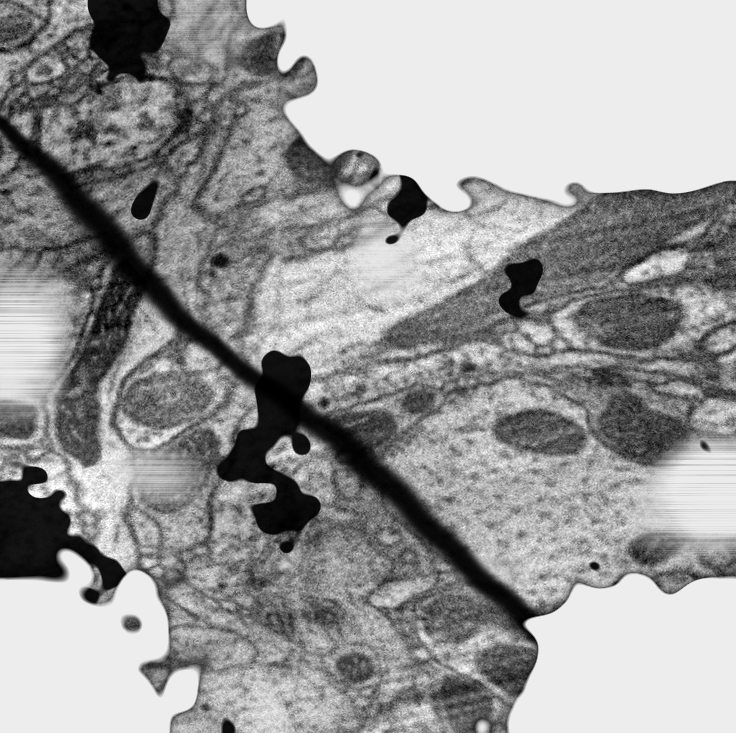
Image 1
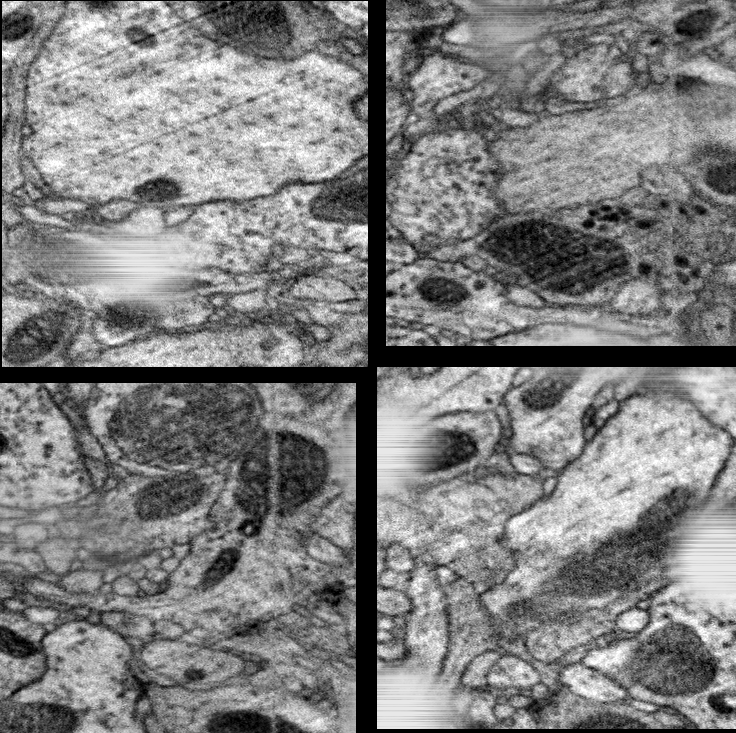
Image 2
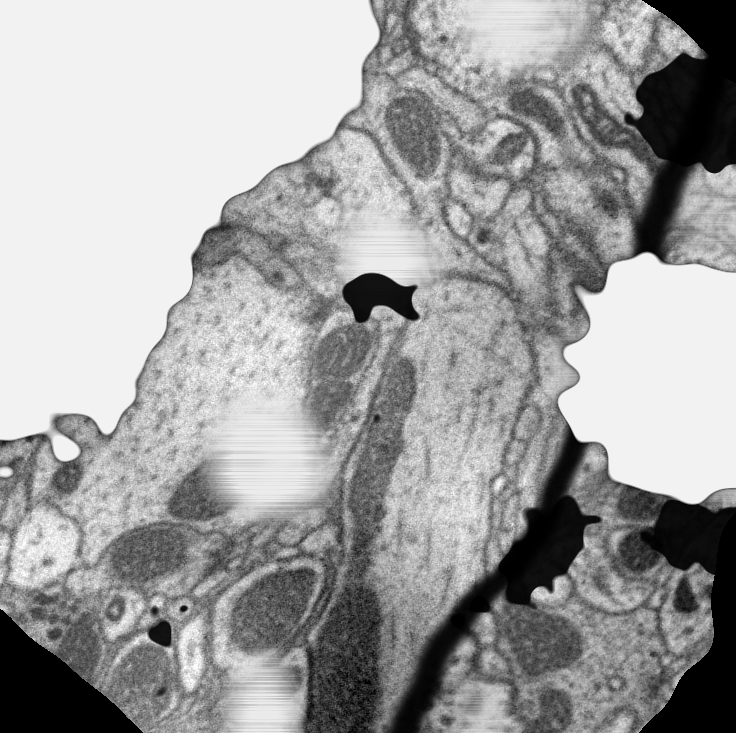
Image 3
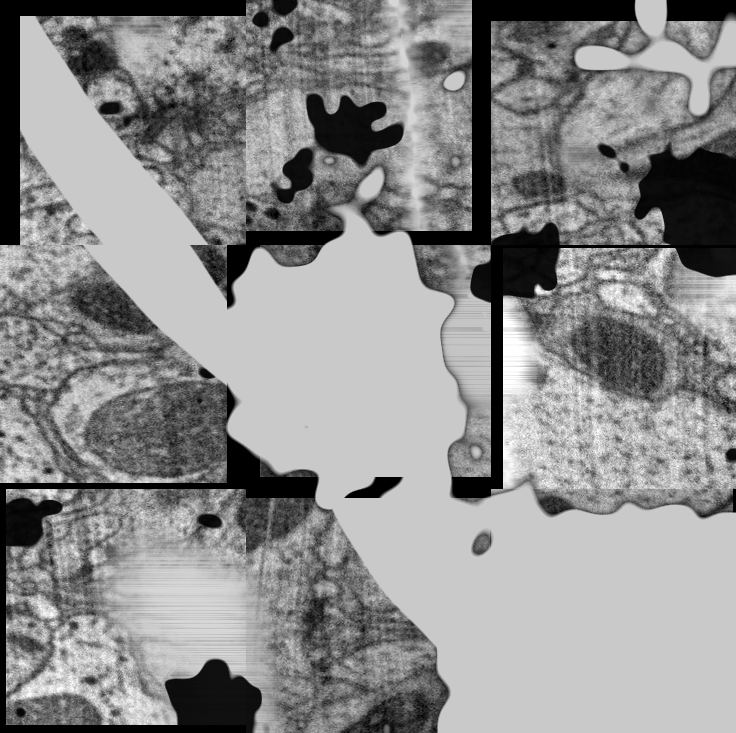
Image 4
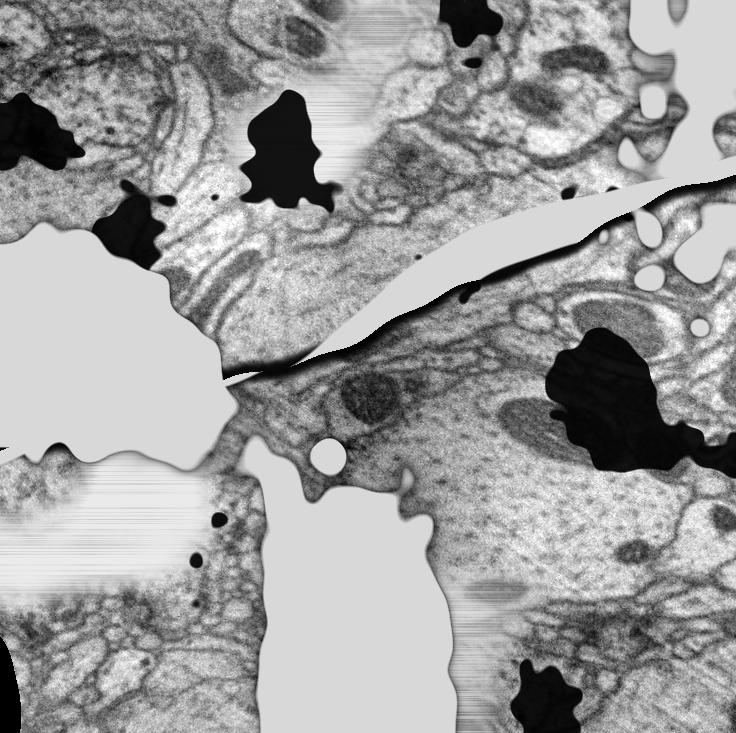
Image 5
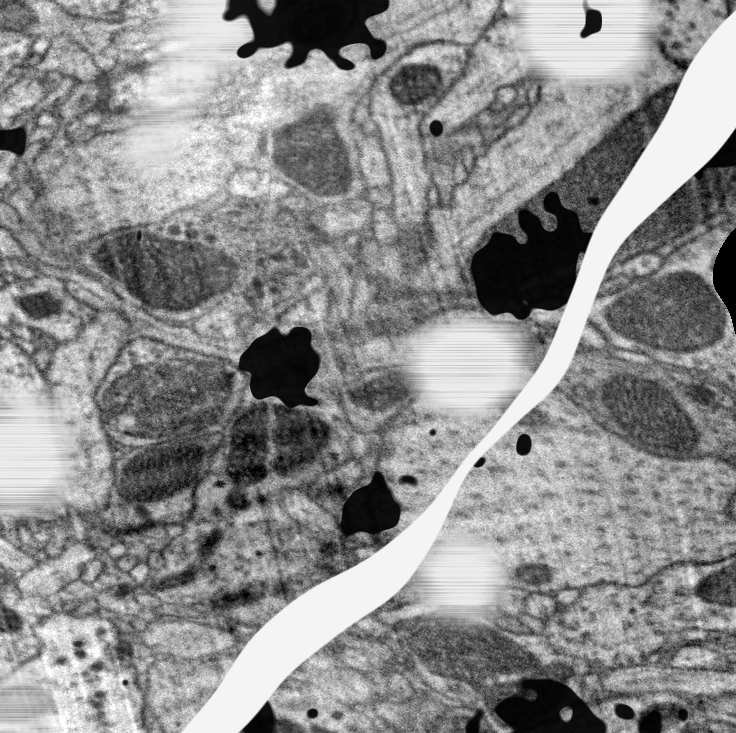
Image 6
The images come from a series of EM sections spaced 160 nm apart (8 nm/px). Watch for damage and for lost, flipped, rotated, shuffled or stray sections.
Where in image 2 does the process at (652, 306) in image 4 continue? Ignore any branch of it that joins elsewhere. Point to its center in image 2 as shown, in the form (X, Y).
(587, 683)

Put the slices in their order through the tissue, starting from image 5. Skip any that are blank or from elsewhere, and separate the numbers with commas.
5, 3, 1, 6, 2, 4

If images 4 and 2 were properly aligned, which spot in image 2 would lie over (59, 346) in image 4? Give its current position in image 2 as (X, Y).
(495, 294)

